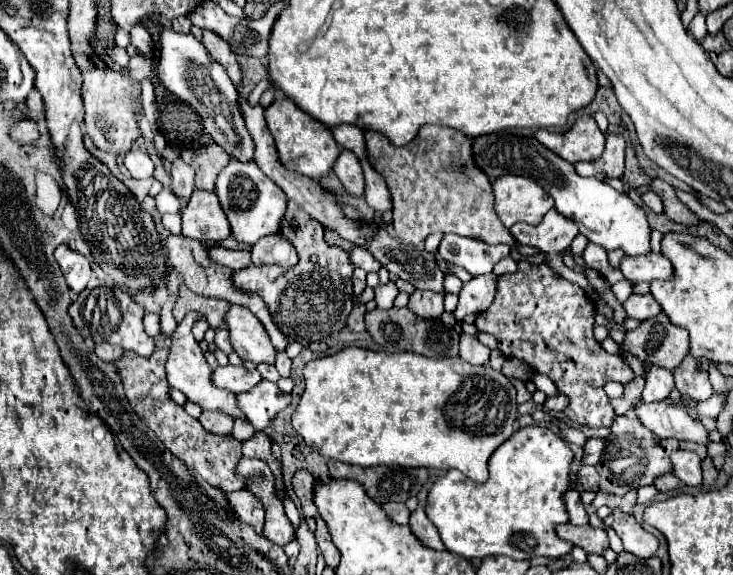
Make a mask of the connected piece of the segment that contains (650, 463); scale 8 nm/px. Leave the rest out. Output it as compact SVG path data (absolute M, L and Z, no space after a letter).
M634 415L616 417L610 435L604 439L604 455L598 465L584 465L578 471L578 483L586 491L602 491L612 495L624 495L630 489L638 489L642 485L654 485L654 479L666 473L672 473L670 453L678 449L676 439L660 439L652 435Z

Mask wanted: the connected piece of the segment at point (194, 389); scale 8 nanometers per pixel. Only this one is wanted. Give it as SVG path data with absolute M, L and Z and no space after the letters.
M188 313L184 317L184 321L176 327L174 335L170 337L170 353L168 353L168 361L166 361L166 377L168 377L168 383L170 383L170 387L180 389L190 401L202 405L204 411L224 411L224 413L232 415L234 419L236 417L242 417L244 419L244 413L236 405L236 395L232 395L230 391L224 391L224 389L216 389L212 385L212 369L206 363L204 353L198 347L198 341L192 335L192 325L198 319L204 319L204 317L198 315L198 313Z

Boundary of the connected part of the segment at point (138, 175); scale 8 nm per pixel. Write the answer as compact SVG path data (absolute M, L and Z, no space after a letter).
M130 151L124 155L124 165L134 179L150 179L154 173L154 163L144 151Z

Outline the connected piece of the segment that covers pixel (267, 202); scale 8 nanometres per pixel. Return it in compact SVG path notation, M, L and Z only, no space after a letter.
M232 159L216 179L216 195L230 223L232 237L238 243L252 247L260 237L280 231L288 199L284 191L280 191L280 187L276 187L276 183L272 183L272 179L268 179L260 167L256 167L256 163L240 163Z

